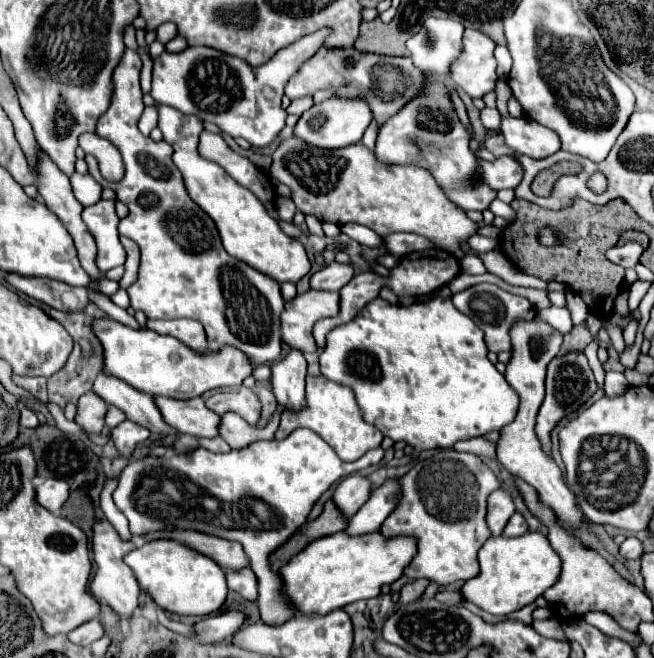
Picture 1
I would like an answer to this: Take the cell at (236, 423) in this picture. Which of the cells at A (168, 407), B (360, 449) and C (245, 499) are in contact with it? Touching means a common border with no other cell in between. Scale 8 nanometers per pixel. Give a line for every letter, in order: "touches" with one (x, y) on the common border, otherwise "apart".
A: touches (219, 424)
B: touches (279, 423)
C: touches (252, 443)

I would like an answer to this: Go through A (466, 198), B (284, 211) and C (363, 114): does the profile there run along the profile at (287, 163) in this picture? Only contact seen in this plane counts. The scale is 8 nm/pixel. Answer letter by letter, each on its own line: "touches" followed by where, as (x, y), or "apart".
A: touches (431, 175)
B: touches (294, 203)
C: touches (322, 147)

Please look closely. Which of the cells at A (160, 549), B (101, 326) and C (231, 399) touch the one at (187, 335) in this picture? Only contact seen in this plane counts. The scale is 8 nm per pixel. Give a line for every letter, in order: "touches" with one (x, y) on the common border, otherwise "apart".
A: apart
B: touches (177, 339)
C: apart

